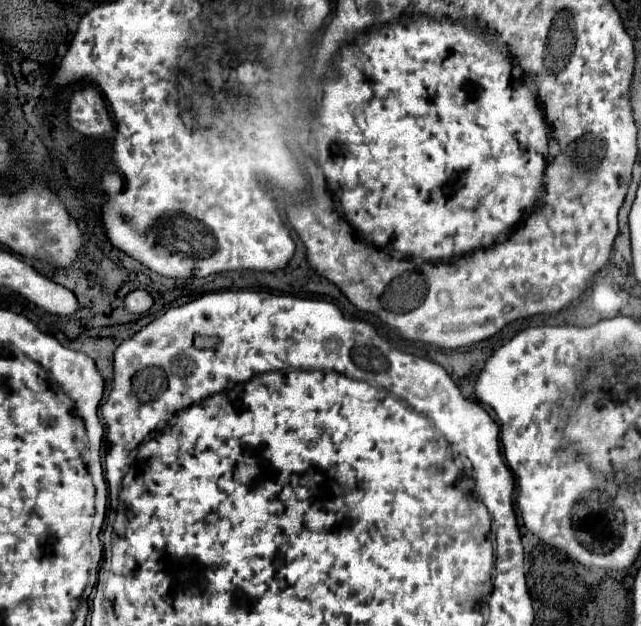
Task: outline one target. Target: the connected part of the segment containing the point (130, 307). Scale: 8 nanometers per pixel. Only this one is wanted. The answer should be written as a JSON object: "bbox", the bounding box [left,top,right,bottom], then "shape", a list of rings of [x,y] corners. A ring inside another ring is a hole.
{"bbox":[125,289,153,315],"shape":[[[143,289],[131,291],[131,293],[125,297],[125,309],[127,309],[129,313],[141,315],[141,313],[149,311],[151,305],[153,305],[153,299],[151,299],[151,295],[149,295],[147,291],[143,291]]]}

